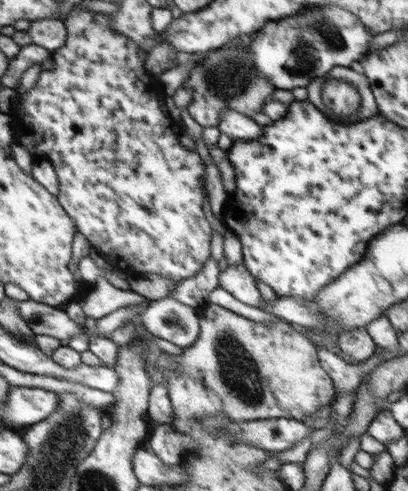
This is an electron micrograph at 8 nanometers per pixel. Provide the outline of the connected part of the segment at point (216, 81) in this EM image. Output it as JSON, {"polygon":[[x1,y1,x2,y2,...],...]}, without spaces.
{"polygon":[[227,44,216,50,215,55,205,55,192,67,189,77,182,87,191,92,191,101,186,107,202,128,218,128,220,117,226,109,234,109,243,115,255,115,261,112,265,101,272,97,276,90,271,80,264,78,249,61,249,48,243,44]]}

